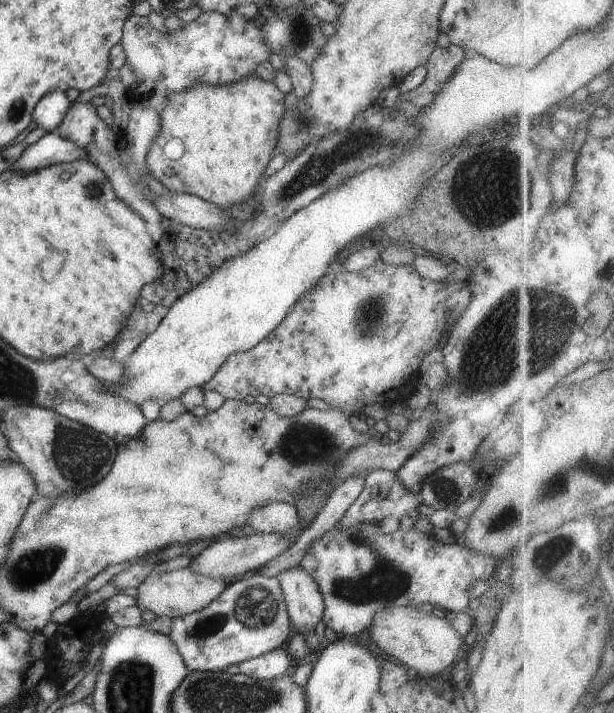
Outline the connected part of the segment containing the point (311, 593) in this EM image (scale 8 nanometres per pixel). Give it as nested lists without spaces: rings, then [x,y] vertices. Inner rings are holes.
[[[299,565],[282,572],[278,580],[293,633],[305,635],[306,632],[315,630],[322,620],[325,606],[314,578]]]

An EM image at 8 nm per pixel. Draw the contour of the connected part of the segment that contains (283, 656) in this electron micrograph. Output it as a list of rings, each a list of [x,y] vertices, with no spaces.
[[[285,647],[276,648],[257,658],[244,660],[238,664],[242,675],[259,680],[273,680],[282,677],[292,667],[295,667],[295,663]]]

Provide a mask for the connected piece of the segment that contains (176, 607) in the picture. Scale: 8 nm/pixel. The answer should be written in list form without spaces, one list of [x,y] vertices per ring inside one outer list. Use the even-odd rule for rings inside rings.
[[[189,567],[163,573],[152,572],[138,586],[136,606],[141,611],[149,610],[157,616],[165,615],[172,619],[187,616],[202,610],[202,608],[206,608],[226,588],[227,585],[221,579],[208,578],[208,576],[196,574]]]

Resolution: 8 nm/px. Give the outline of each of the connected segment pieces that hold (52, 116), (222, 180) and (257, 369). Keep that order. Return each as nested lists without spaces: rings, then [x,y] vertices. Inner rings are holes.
[[[64,91],[48,92],[36,104],[32,119],[36,122],[38,128],[45,130],[46,134],[54,133],[54,130],[62,124],[70,106],[71,102]]]
[[[248,76],[232,84],[192,84],[192,88],[166,95],[167,104],[158,110],[160,132],[146,152],[146,168],[169,190],[184,192],[228,209],[255,195],[270,160],[276,155],[278,124],[284,114],[285,95],[272,80]]]
[[[381,259],[376,264],[364,268],[359,272],[329,272],[326,273],[322,280],[316,284],[316,288],[312,288],[312,292],[308,292],[302,300],[298,300],[298,304],[294,304],[292,310],[288,310],[288,316],[276,326],[273,332],[264,338],[254,348],[242,350],[242,352],[232,352],[228,356],[228,360],[224,360],[224,364],[218,368],[218,372],[212,376],[212,379],[203,387],[204,391],[214,391],[221,394],[224,399],[234,399],[243,401],[246,396],[257,397],[259,395],[267,396],[272,399],[278,394],[300,396],[308,401],[310,398],[320,399],[330,406],[342,410],[352,410],[351,414],[362,415],[359,411],[366,408],[370,404],[380,403],[388,406],[396,404],[396,402],[407,401],[414,393],[415,386],[418,385],[417,375],[422,358],[437,348],[442,334],[448,329],[448,316],[456,317],[464,312],[466,306],[470,304],[472,294],[466,283],[454,282],[450,279],[447,282],[434,282],[432,280],[424,280],[410,264],[386,264]]]

